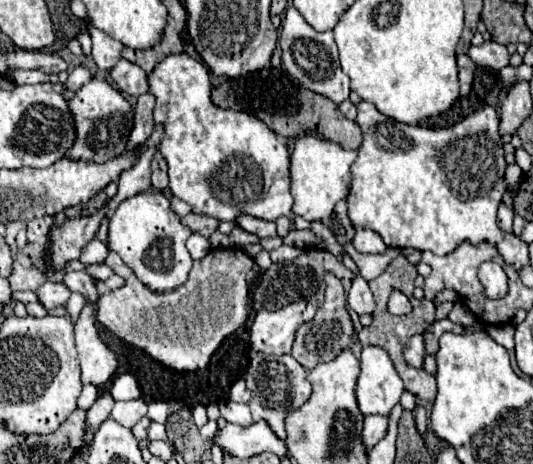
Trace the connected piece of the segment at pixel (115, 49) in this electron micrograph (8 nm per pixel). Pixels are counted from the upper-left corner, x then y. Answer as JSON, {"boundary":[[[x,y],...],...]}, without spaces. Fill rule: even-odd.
{"boundary":[[[88,26],[88,32],[92,36],[92,58],[94,58],[94,62],[98,64],[100,70],[110,70],[120,60],[120,48],[124,48],[124,46],[94,26]]]}

